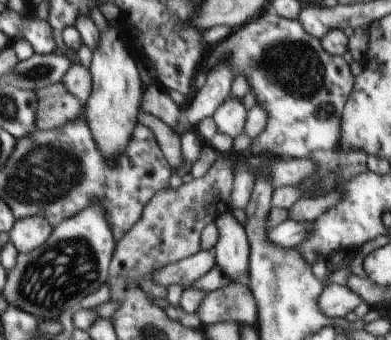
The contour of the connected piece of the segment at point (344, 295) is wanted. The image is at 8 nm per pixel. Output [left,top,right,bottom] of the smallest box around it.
[318,283,362,318]

